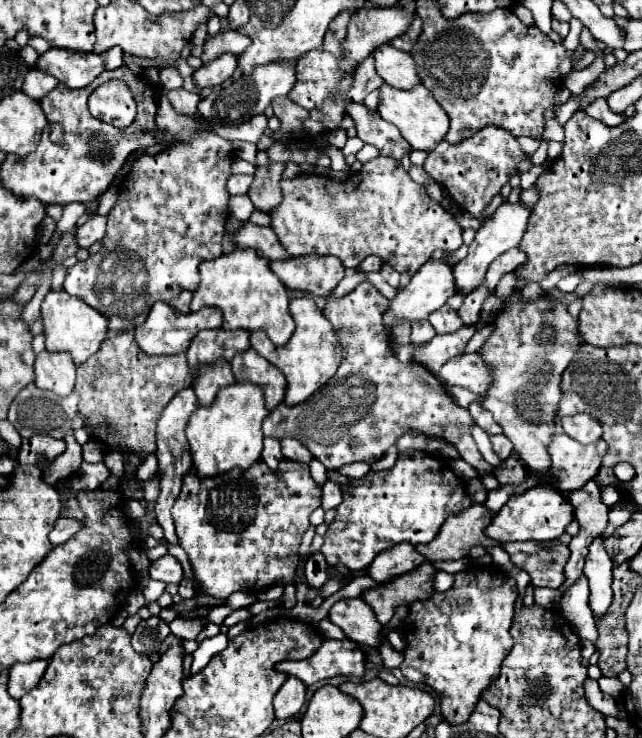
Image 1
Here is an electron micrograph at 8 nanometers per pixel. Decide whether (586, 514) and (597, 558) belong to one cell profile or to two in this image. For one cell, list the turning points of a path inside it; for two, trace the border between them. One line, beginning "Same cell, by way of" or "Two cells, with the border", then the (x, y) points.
Two cells, with the border (583, 574), (585, 560), (587, 554), (589, 553), (590, 545), (594, 541), (594, 539), (596, 539), (596, 537), (601, 535)

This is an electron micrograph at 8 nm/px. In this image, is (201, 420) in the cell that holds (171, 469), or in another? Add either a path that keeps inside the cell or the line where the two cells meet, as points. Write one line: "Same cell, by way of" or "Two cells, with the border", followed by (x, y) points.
Two cells, with the border (193, 466), (190, 444), (185, 430), (192, 413), (199, 406)

